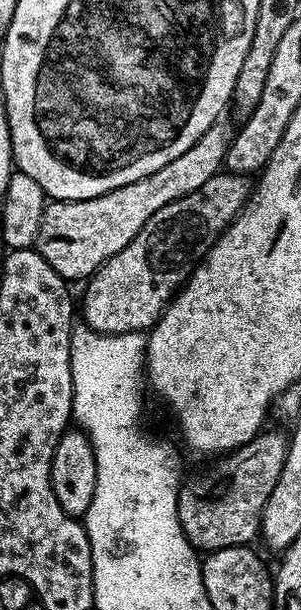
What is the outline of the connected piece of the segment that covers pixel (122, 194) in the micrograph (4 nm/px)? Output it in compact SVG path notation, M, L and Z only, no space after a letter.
M226 120L216 121L212 124L212 128L208 128L208 132L204 132L204 136L200 136L200 140L196 144L192 144L192 148L188 148L188 152L176 156L176 160L172 160L172 164L164 164L164 168L160 168L160 172L152 172L152 176L132 180L132 184L124 184L112 192L88 200L79 202L47 201L36 243L38 254L44 256L44 260L48 264L52 264L52 268L56 268L56 272L61 278L67 280L89 279L90 275L96 273L106 261L112 256L116 256L116 252L120 252L120 248L128 245L132 236L136 236L136 232L140 232L140 228L144 228L144 224L148 224L148 220L152 216L156 216L156 212L160 212L160 208L164 208L164 204L172 204L172 200L180 200L180 196L188 196L188 192L196 192L196 188L201 188L206 181L212 180L212 176L219 174L226 161L226 150L230 146L231 137L232 126L230 130Z

